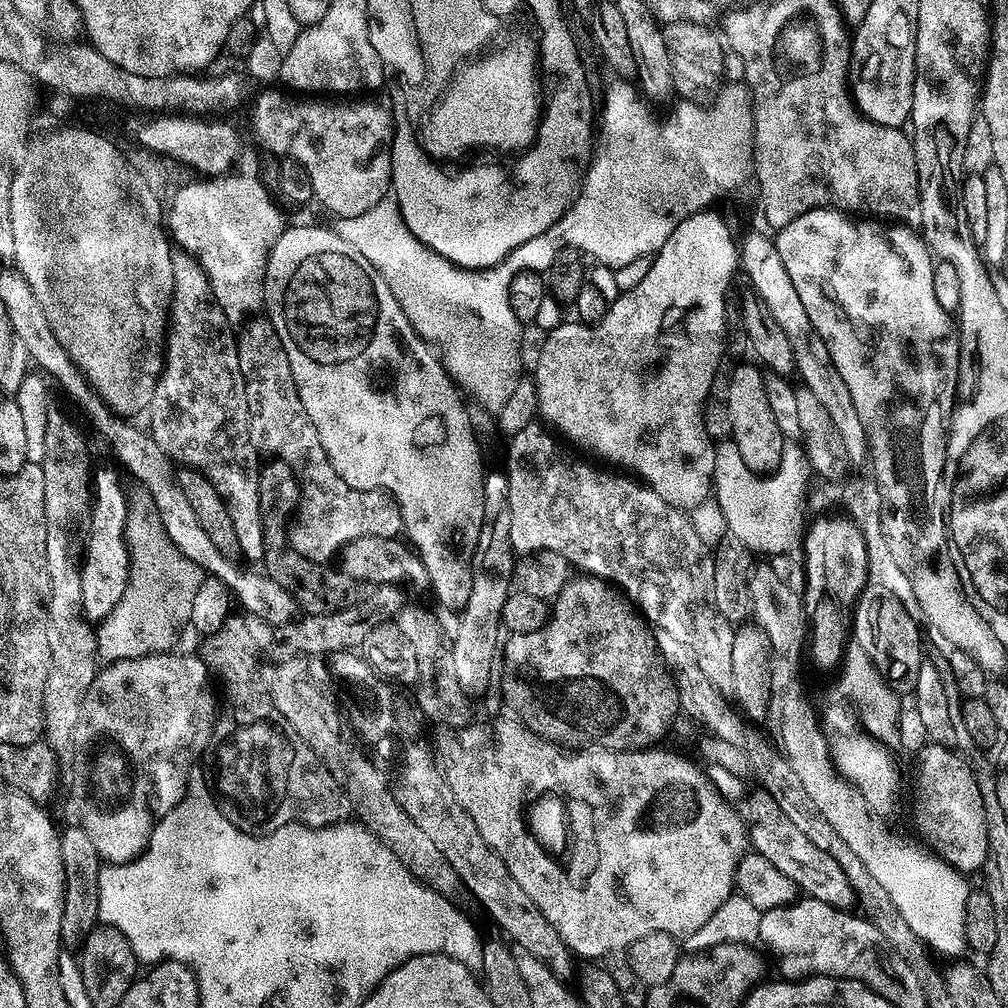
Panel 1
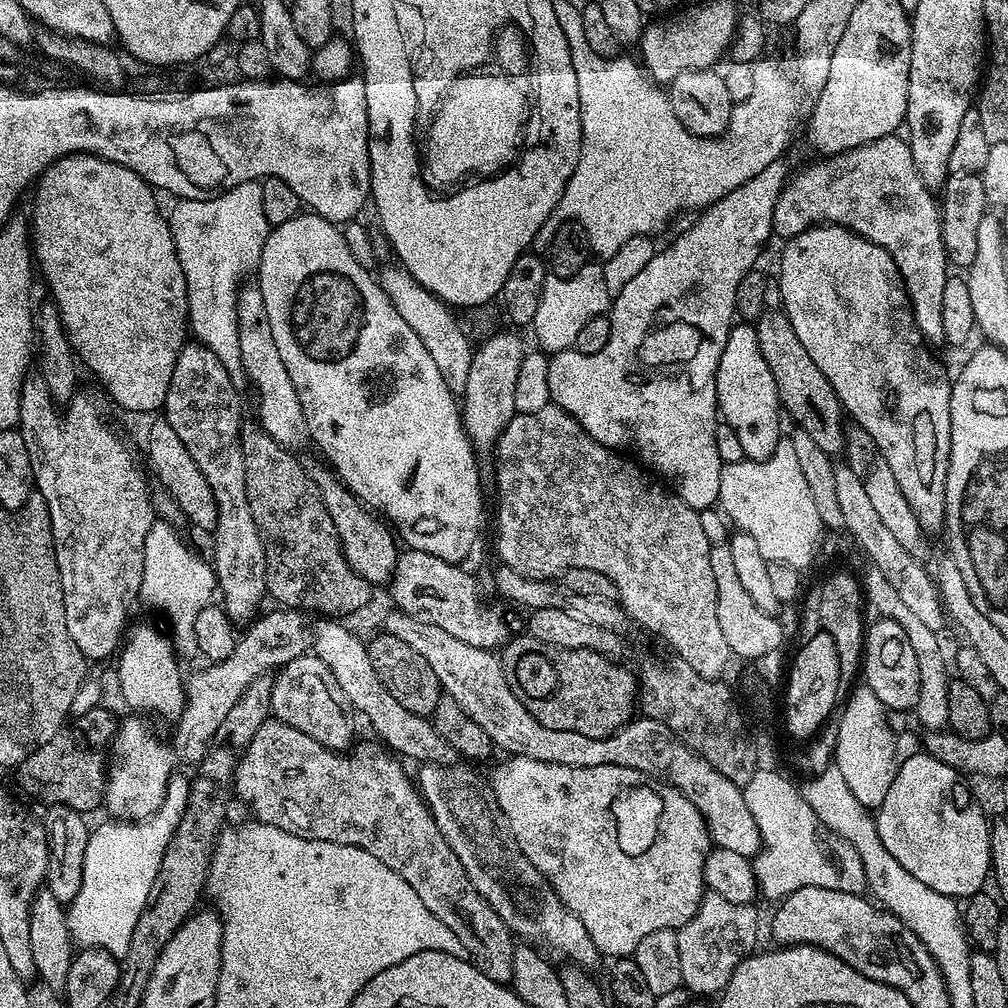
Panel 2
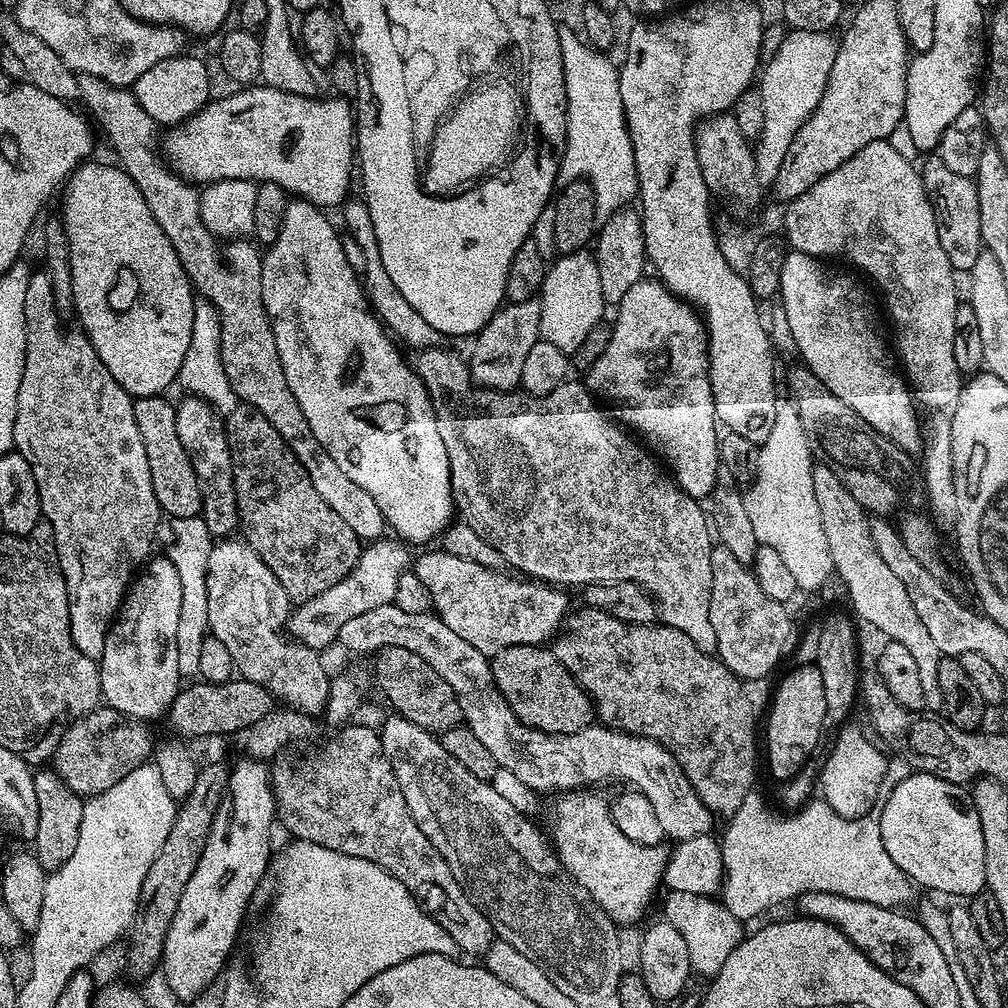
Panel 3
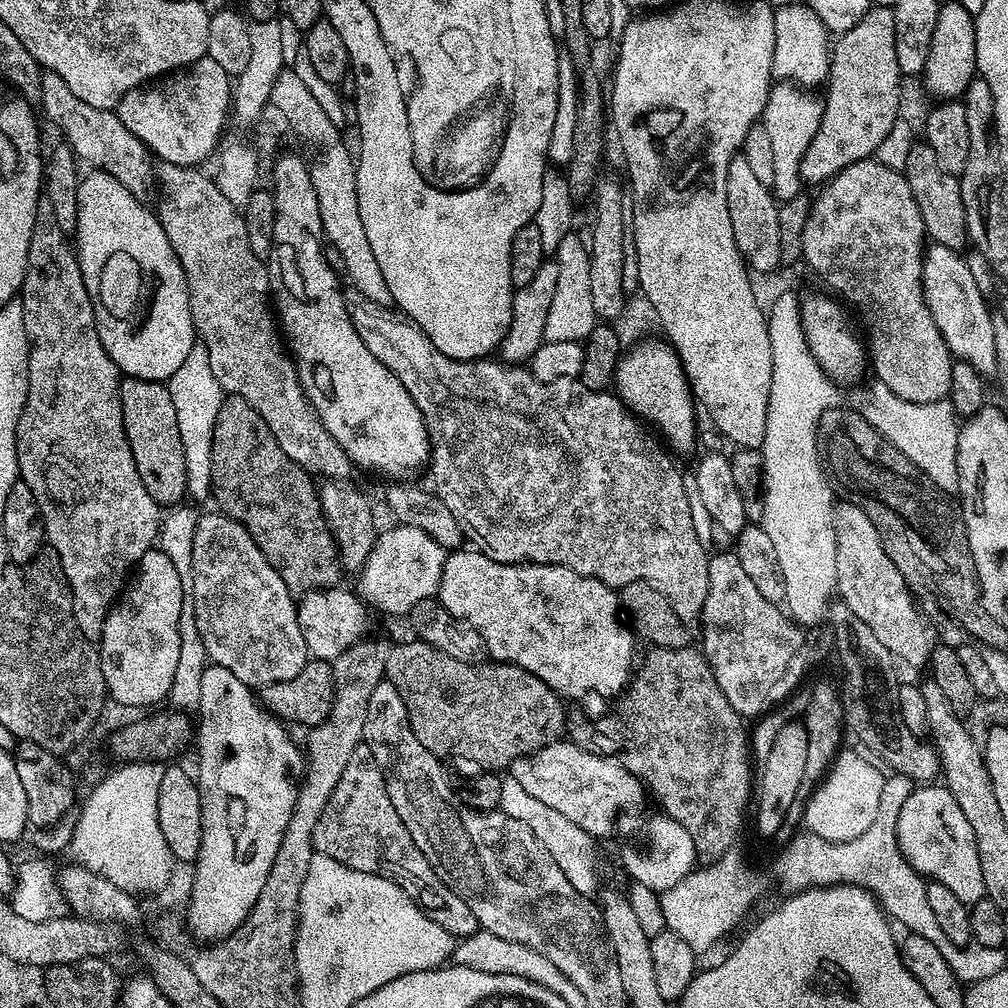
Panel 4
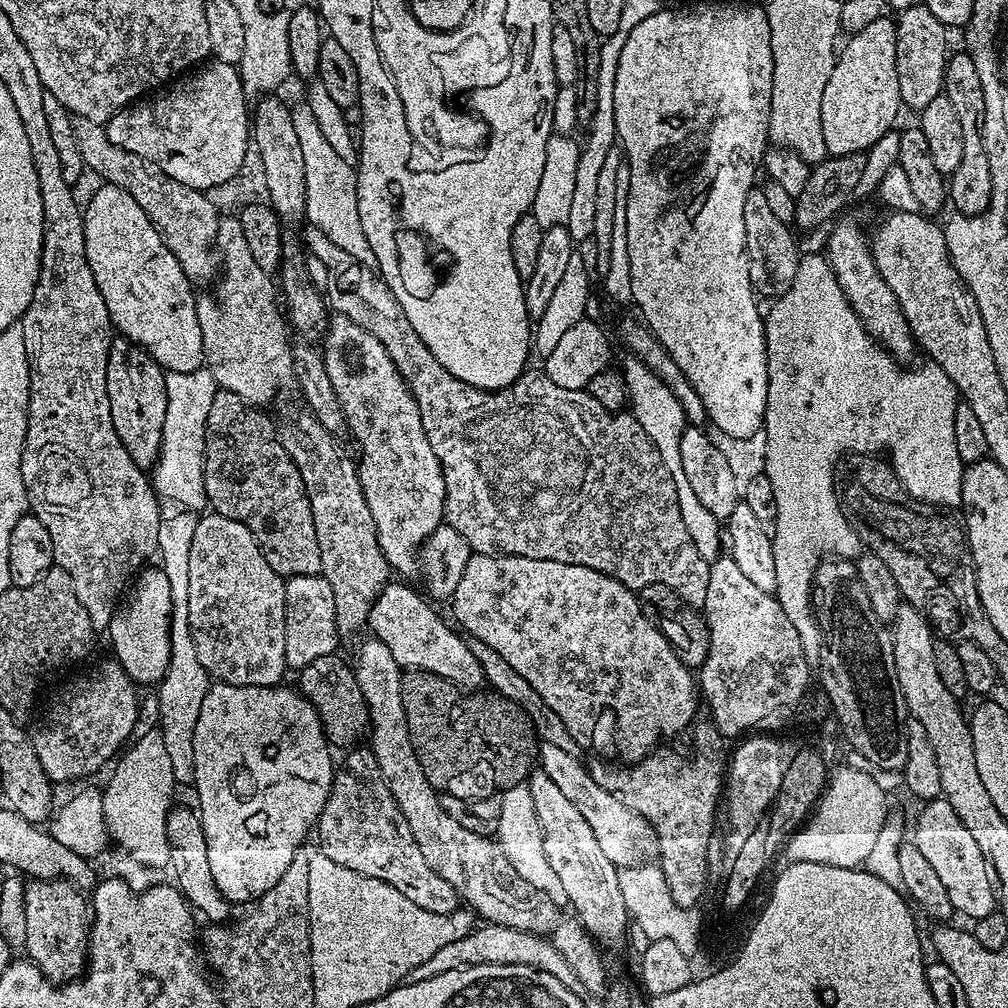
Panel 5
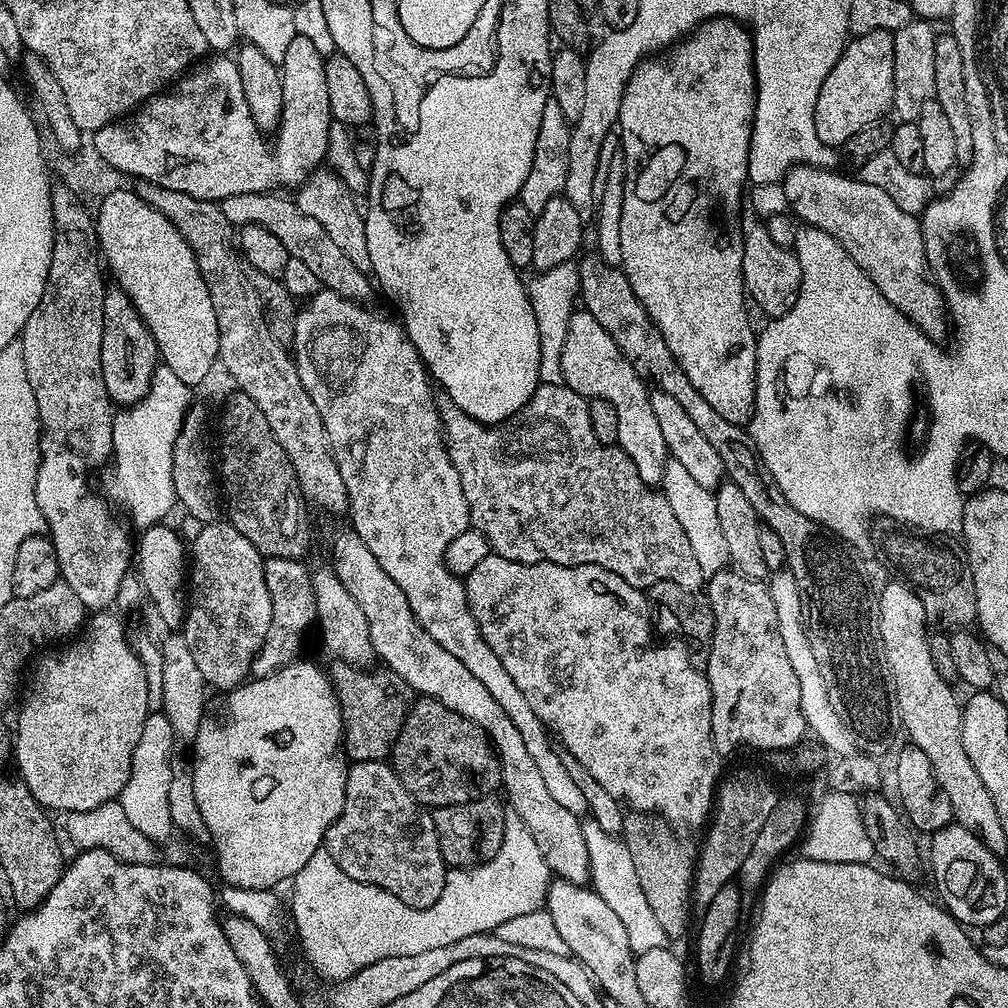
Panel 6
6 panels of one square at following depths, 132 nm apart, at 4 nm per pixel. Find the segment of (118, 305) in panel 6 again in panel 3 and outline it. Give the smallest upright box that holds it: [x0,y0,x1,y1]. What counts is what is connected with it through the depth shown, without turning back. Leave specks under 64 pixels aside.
[133,395,202,518]

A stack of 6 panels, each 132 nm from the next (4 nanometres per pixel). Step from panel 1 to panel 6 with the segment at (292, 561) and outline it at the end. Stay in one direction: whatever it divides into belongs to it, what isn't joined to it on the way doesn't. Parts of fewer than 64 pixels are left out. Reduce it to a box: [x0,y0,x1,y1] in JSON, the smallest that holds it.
[218,390,312,561]

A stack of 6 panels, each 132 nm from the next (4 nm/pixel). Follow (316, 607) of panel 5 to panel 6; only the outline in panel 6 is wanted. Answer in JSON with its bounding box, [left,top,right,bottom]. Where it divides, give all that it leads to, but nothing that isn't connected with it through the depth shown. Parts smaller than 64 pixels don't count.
[251,557,316,678]

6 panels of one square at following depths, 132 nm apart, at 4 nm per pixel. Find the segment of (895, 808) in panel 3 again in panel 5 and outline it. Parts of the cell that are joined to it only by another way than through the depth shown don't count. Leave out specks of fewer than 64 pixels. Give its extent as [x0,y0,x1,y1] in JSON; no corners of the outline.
[914,798,996,922]

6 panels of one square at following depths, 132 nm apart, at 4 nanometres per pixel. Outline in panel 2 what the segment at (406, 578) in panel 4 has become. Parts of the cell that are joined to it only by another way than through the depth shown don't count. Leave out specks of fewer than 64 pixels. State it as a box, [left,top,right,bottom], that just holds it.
[175,606,312,762]

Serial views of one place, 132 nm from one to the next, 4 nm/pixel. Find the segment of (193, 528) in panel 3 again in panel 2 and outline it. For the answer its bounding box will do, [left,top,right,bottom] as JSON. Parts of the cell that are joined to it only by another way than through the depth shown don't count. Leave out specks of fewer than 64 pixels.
[139,522,218,657]

